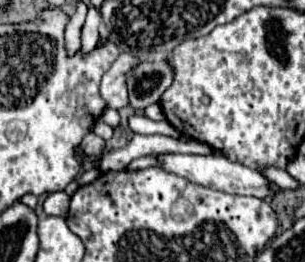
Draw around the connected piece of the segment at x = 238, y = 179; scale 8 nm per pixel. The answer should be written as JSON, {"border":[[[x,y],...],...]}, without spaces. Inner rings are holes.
{"border":[[[156,154],[156,162],[162,170],[182,176],[194,184],[200,186],[208,186],[214,190],[222,190],[228,194],[244,194],[244,196],[256,196],[256,198],[264,198],[264,196],[272,196],[270,192],[270,182],[256,170],[246,168],[242,164],[230,162],[226,156],[216,156],[216,154]]]}

